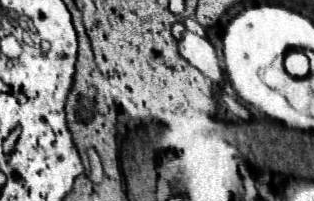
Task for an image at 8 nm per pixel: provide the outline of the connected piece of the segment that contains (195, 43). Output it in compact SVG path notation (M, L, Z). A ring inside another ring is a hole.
M187 33L179 41L179 53L183 59L187 59L193 67L197 67L211 81L215 81L215 83L223 81L223 71L219 67L215 47L207 39L203 39L195 33Z

